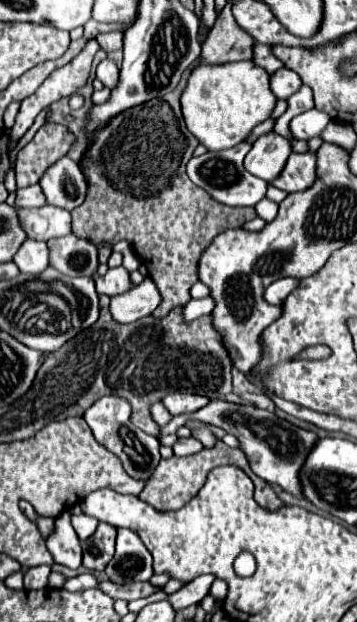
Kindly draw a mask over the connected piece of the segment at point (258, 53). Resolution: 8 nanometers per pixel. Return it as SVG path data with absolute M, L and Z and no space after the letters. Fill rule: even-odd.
M254 44L252 52L254 52L252 60L256 62L256 66L266 68L270 74L274 74L278 68L282 68L282 62L270 52L270 46L266 46L266 44Z

